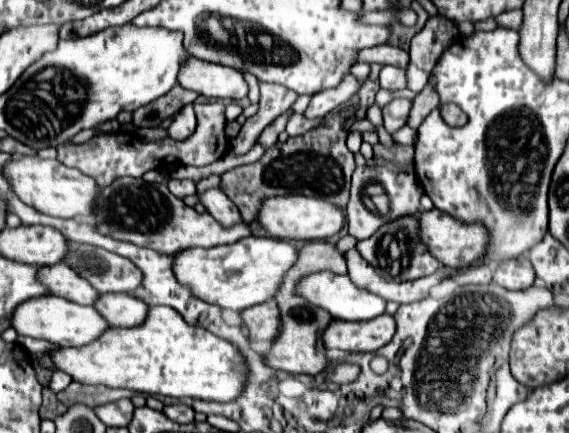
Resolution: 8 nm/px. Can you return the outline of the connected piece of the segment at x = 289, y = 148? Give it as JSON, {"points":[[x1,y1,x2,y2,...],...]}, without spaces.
{"points":[[326,115,326,125,314,131,308,131,298,137,288,137,284,143,272,145,256,163,252,165,240,165,222,175,220,191,228,195,228,199,240,209,246,223,252,223,256,219,256,211,260,209,260,203,268,197,276,195,308,195,308,197,320,197,340,209,346,209,348,197,350,197,350,177,354,173,354,155,346,147,346,129,342,129,344,115]]}

